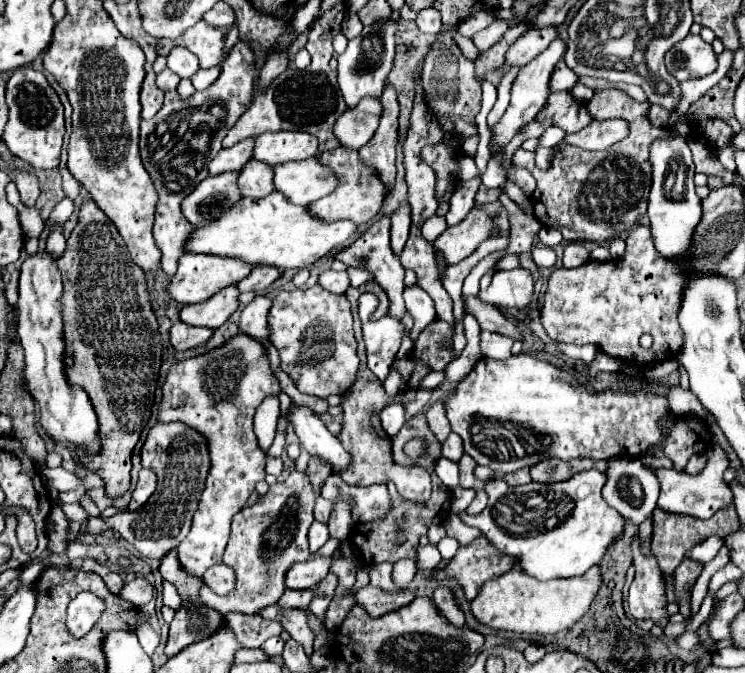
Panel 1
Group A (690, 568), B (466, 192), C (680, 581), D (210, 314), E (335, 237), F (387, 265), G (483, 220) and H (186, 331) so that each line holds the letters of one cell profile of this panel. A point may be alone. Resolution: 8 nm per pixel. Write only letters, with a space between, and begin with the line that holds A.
A C
B
D
E
F
G
H

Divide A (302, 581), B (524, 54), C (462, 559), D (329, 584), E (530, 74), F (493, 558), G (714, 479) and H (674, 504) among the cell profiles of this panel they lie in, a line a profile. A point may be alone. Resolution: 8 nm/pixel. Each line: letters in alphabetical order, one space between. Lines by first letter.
A
B
C F
D
E
G H

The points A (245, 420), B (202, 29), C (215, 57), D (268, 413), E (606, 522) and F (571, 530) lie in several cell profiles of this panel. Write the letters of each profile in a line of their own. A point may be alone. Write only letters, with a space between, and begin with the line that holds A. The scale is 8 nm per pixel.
A
B C
D
E F

